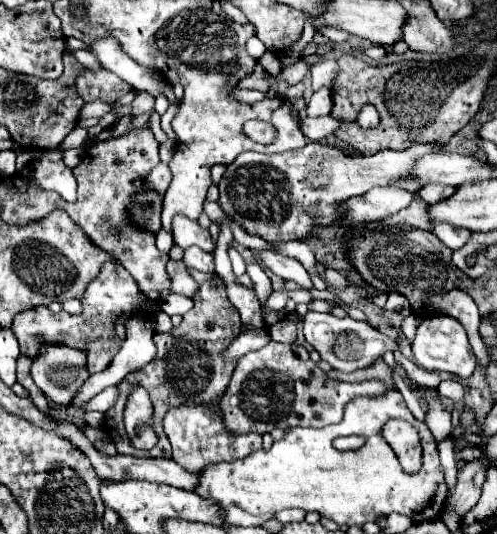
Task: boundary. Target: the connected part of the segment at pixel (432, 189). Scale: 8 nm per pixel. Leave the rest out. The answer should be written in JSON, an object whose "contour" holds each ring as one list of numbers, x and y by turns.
{"contour":[[425,185,417,195,425,203,437,203,441,199,451,197,453,191,455,191,455,187,447,187,447,185]]}

